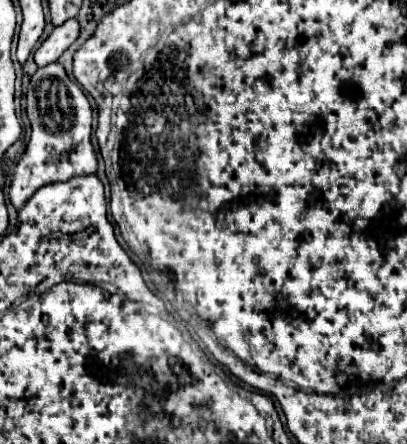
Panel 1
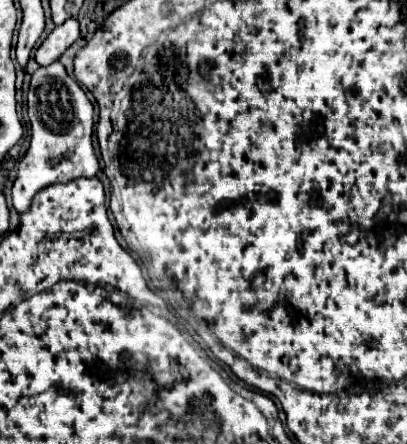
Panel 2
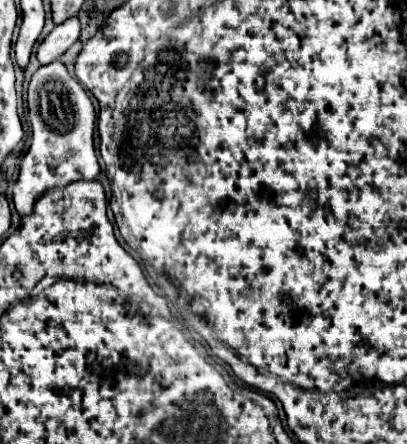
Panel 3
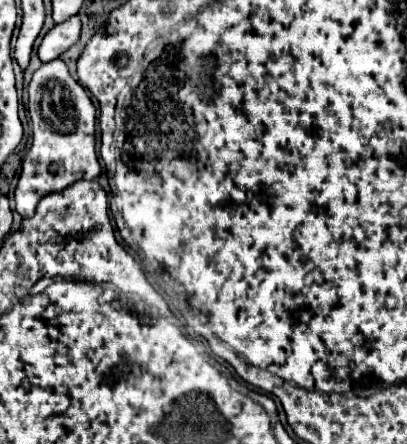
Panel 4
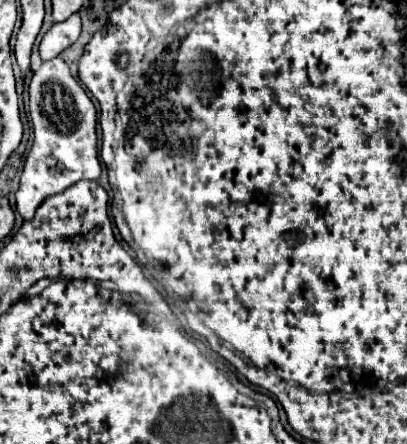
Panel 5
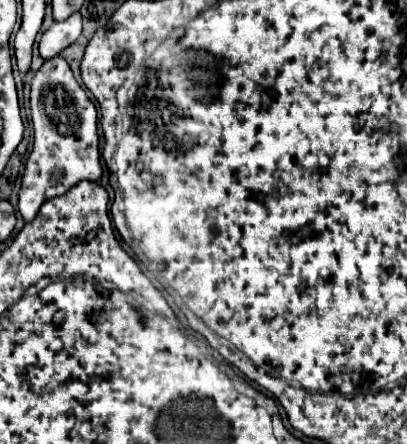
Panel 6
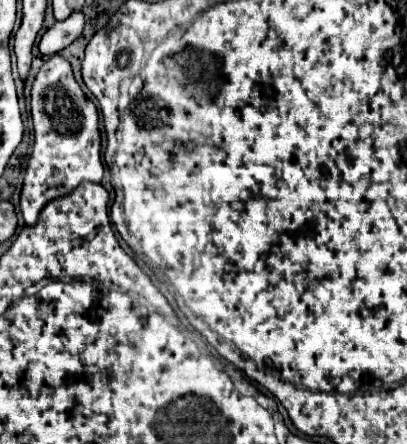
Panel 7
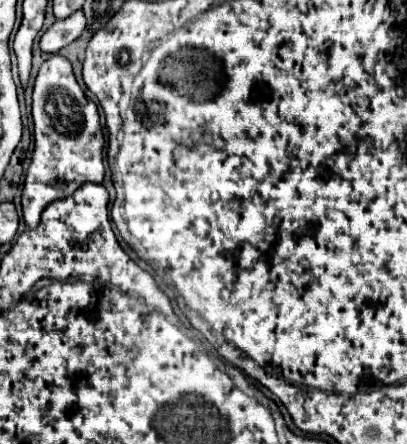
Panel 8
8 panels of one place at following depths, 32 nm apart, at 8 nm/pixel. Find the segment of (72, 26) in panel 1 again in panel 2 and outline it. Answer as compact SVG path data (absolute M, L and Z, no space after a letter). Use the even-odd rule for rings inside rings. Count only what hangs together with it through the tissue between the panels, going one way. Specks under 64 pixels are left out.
M70 18L66 20L62 26L56 26L48 38L40 44L40 48L36 50L36 62L40 66L48 66L52 62L56 62L62 52L72 46L76 40L80 38L80 26L78 26L78 20L76 18Z

